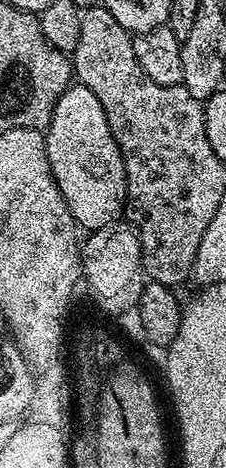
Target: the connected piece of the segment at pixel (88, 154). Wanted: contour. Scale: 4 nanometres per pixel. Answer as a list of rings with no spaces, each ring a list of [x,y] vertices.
[[[73,83],[56,100],[56,106],[46,130],[44,149],[48,152],[48,162],[54,179],[66,199],[66,207],[70,207],[70,215],[81,230],[98,230],[121,220],[126,209],[124,160],[120,154],[120,148],[116,146],[116,141],[112,138],[110,127],[106,123],[106,111],[102,111],[102,103],[98,103],[90,87]]]

